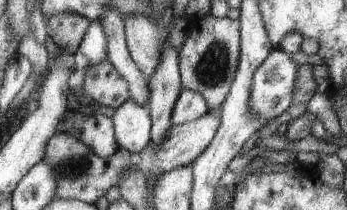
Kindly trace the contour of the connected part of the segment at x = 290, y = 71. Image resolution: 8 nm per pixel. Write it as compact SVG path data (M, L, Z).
M274 48L254 72L249 108L260 118L276 118L292 104L298 66L288 52Z

